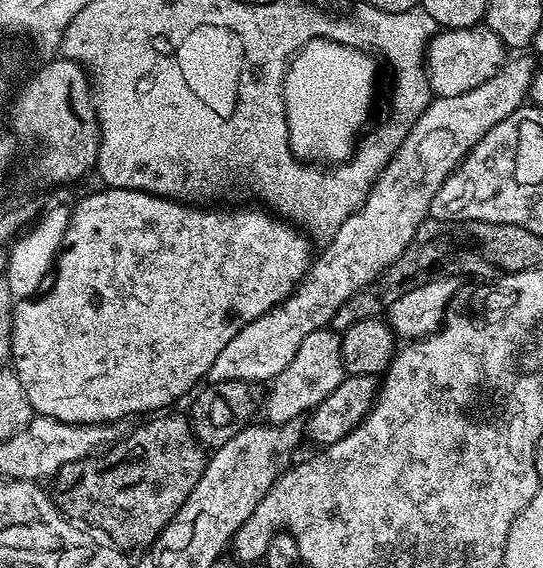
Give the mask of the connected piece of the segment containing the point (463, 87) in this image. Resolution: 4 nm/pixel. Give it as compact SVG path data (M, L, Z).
M484 25L476 27L450 27L438 30L429 43L427 52L427 70L429 88L436 97L459 97L459 93L467 93L475 89L475 85L483 85L487 77L495 77L495 73L505 64L507 48L491 29Z

